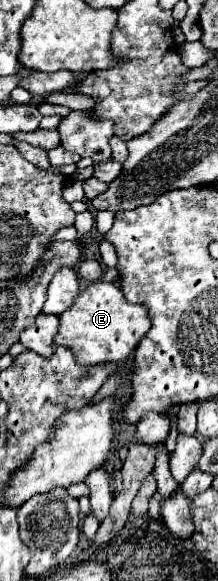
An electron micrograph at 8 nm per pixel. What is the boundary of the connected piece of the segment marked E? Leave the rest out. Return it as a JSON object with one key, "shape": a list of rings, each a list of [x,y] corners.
{"shape":[[[96,281],[76,297],[76,303],[72,303],[64,315],[60,315],[60,329],[54,335],[54,343],[70,349],[80,365],[120,363],[136,349],[140,339],[150,331],[150,325],[144,305],[128,303],[114,283]]]}

